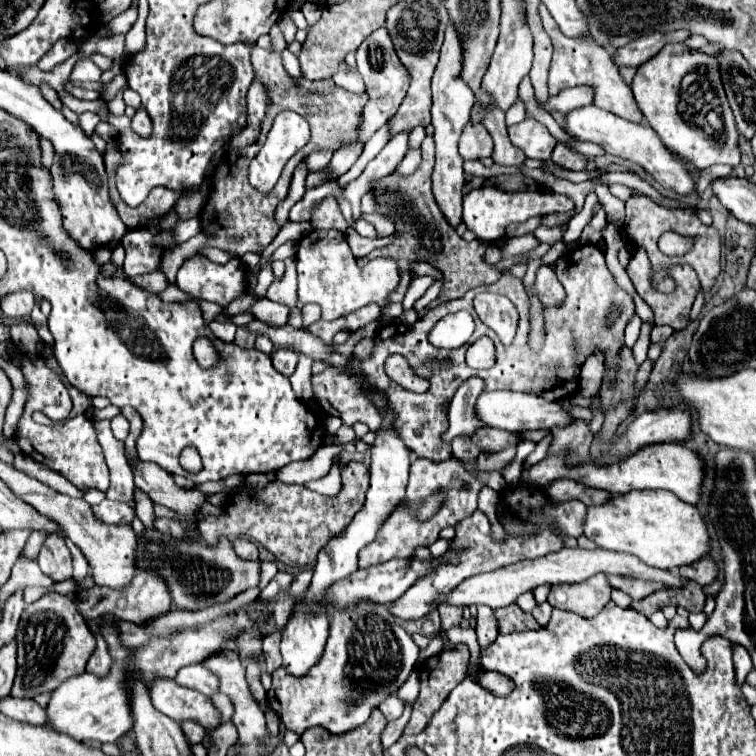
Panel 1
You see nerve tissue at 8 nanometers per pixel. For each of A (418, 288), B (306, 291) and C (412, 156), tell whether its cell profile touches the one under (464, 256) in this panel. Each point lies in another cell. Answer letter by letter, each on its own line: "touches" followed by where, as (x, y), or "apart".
A: touches (406, 290)
B: touches (392, 290)
C: touches (410, 174)

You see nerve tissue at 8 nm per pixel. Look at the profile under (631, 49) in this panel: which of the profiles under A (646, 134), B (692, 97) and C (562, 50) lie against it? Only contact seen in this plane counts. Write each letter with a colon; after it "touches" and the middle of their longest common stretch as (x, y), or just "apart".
A: apart
B: touches (659, 49)
C: touches (613, 61)

